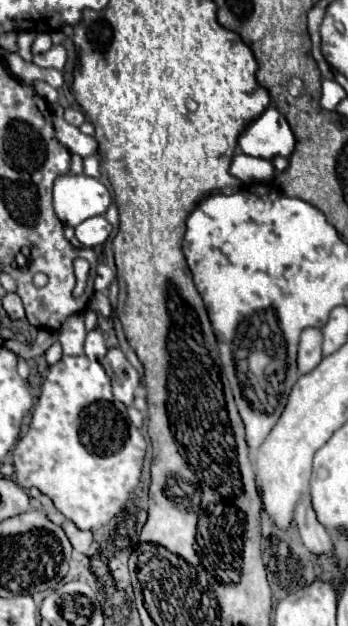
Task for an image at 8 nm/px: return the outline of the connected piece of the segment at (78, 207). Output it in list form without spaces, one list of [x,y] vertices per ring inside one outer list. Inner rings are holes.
[[[60,176],[54,184],[54,212],[64,226],[78,226],[86,218],[100,216],[110,204],[106,186],[90,176]]]

